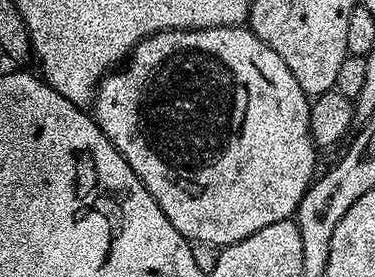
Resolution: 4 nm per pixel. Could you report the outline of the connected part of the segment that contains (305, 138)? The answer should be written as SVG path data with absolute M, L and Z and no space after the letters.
M240 25L210 29L168 29L146 37L133 50L124 69L125 73L113 71L102 77L91 106L92 116L107 139L111 139L111 143L123 155L123 159L127 159L131 171L139 175L143 187L147 187L155 203L159 203L163 215L171 219L171 227L182 233L186 241L214 247L234 245L236 241L247 239L247 235L255 235L255 231L263 231L263 227L271 227L271 223L288 221L296 214L303 195L313 184L318 172L319 147L313 141L309 126L311 101L303 87L295 83L295 75L287 71L287 63L283 63L283 59L279 59L279 55L275 55L275 51L267 47L263 39L256 37L252 29Z

